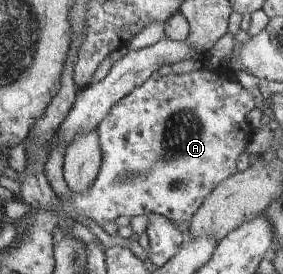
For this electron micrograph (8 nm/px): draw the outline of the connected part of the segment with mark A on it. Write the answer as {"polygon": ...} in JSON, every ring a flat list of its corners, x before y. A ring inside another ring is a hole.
{"polygon":[[197,69,188,73,172,74,168,73,165,76,157,77,150,76,143,80,136,88,133,88,128,94,125,94,118,102,115,102,108,111,108,114,102,119,102,122,96,128,98,135,99,147,101,152,101,163,99,166,98,174,94,182,89,186,89,189,84,193,72,193,68,201,57,200,56,214,62,218,70,218,70,220,78,222,82,219,87,219,102,226,104,222,116,220,116,217,129,216,141,217,148,213,158,213,164,215,173,223,189,222,191,216,198,210,198,207,203,203,203,200,212,192,212,189,225,178,228,178,236,170,236,159,245,146,249,142,252,127,246,122,246,114,254,108,254,96,250,91,244,89,241,85,234,80,228,80,222,74,216,74,213,70]]}

